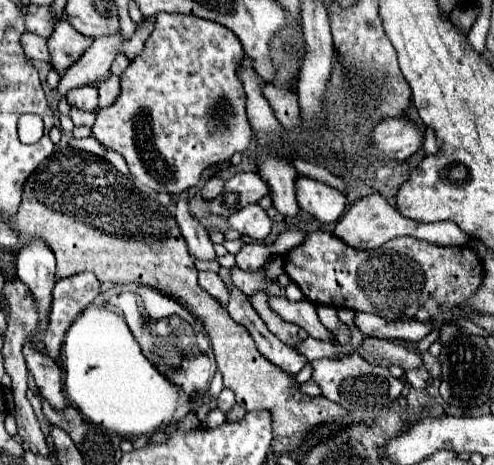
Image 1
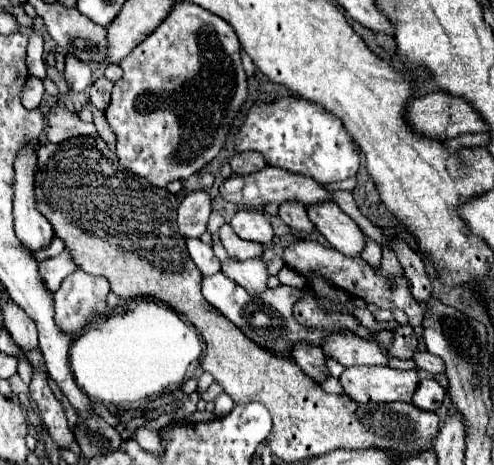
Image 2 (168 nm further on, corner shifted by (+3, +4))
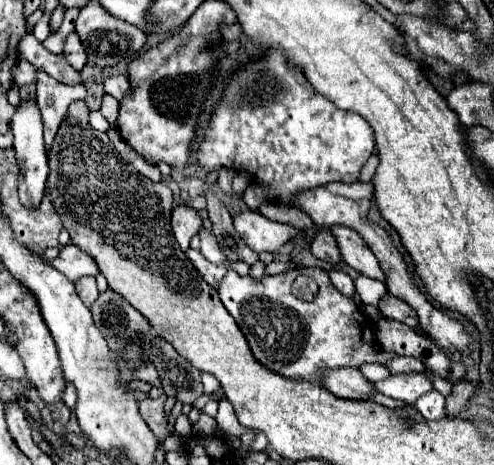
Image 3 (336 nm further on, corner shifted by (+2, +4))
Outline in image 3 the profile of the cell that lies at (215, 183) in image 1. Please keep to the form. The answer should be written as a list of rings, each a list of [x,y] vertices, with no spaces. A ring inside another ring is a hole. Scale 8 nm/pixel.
[[[186,204],[172,210],[172,230],[184,252],[188,250],[192,236],[198,234],[200,226],[202,226],[202,218],[198,216],[198,210],[194,210]]]

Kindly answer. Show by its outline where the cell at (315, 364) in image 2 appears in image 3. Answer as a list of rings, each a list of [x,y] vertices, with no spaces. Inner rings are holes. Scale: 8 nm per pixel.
[[[356,368],[324,370],[320,384],[328,392],[338,394],[338,398],[348,398],[348,400],[368,400],[368,396],[374,392],[374,388]]]

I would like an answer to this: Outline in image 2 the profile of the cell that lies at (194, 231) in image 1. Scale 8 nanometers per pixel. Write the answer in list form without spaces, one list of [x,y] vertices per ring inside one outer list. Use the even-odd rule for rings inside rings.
[[[189,238],[187,248],[189,248],[189,254],[191,254],[195,266],[201,270],[203,276],[211,276],[211,274],[219,272],[221,264],[215,258],[215,254],[213,254],[209,244],[203,244],[199,238]]]

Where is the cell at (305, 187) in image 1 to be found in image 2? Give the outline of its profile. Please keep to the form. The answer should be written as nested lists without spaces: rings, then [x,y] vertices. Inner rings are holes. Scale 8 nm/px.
[[[337,204],[313,206],[307,208],[307,214],[335,250],[345,256],[361,256],[365,248],[365,234]]]

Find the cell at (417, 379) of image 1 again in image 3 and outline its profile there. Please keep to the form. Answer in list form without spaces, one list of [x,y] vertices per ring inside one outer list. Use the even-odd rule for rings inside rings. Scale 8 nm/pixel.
[[[430,390],[430,394],[424,394],[416,400],[414,406],[428,420],[444,418],[444,396],[438,390]]]

